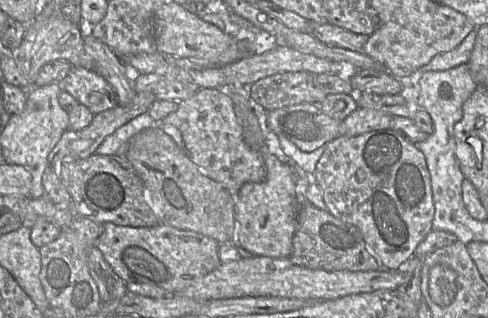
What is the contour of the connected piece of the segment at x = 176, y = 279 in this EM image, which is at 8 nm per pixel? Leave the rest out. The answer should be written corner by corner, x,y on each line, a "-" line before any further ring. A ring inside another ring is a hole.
110,222
100,225
102,233
96,242
96,247
100,249
114,272
126,283
144,282
170,293
177,293
217,269
222,263
218,252
220,243
197,232
181,230
163,223
144,228
119,226

